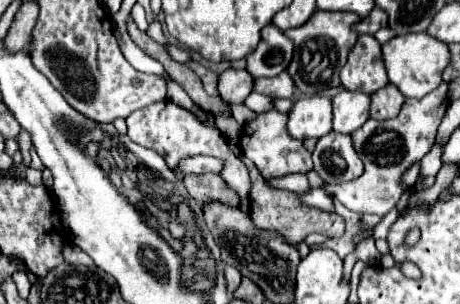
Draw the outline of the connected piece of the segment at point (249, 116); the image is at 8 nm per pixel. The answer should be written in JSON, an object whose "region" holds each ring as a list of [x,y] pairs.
{"region":[[[237,104],[237,106],[231,106],[233,108],[233,118],[241,124],[241,126],[245,126],[247,122],[251,122],[257,114],[253,112],[253,110],[249,110],[245,104]]]}

